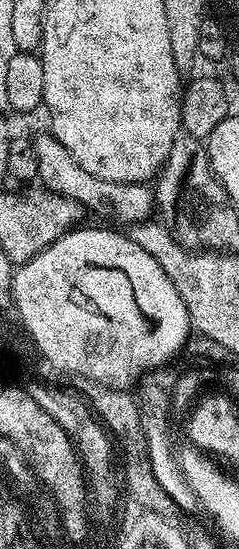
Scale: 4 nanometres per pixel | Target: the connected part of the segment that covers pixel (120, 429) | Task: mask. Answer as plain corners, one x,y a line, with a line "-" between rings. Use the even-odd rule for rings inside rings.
89,383
85,389
95,416
111,433
113,440
120,443
122,471
125,479
122,481
123,488
131,490
131,494
134,494
135,498
141,500
144,505
160,507
164,503
164,499
162,499
163,489
151,470
147,443
141,427
140,413
135,396
125,390
108,388
93,383

